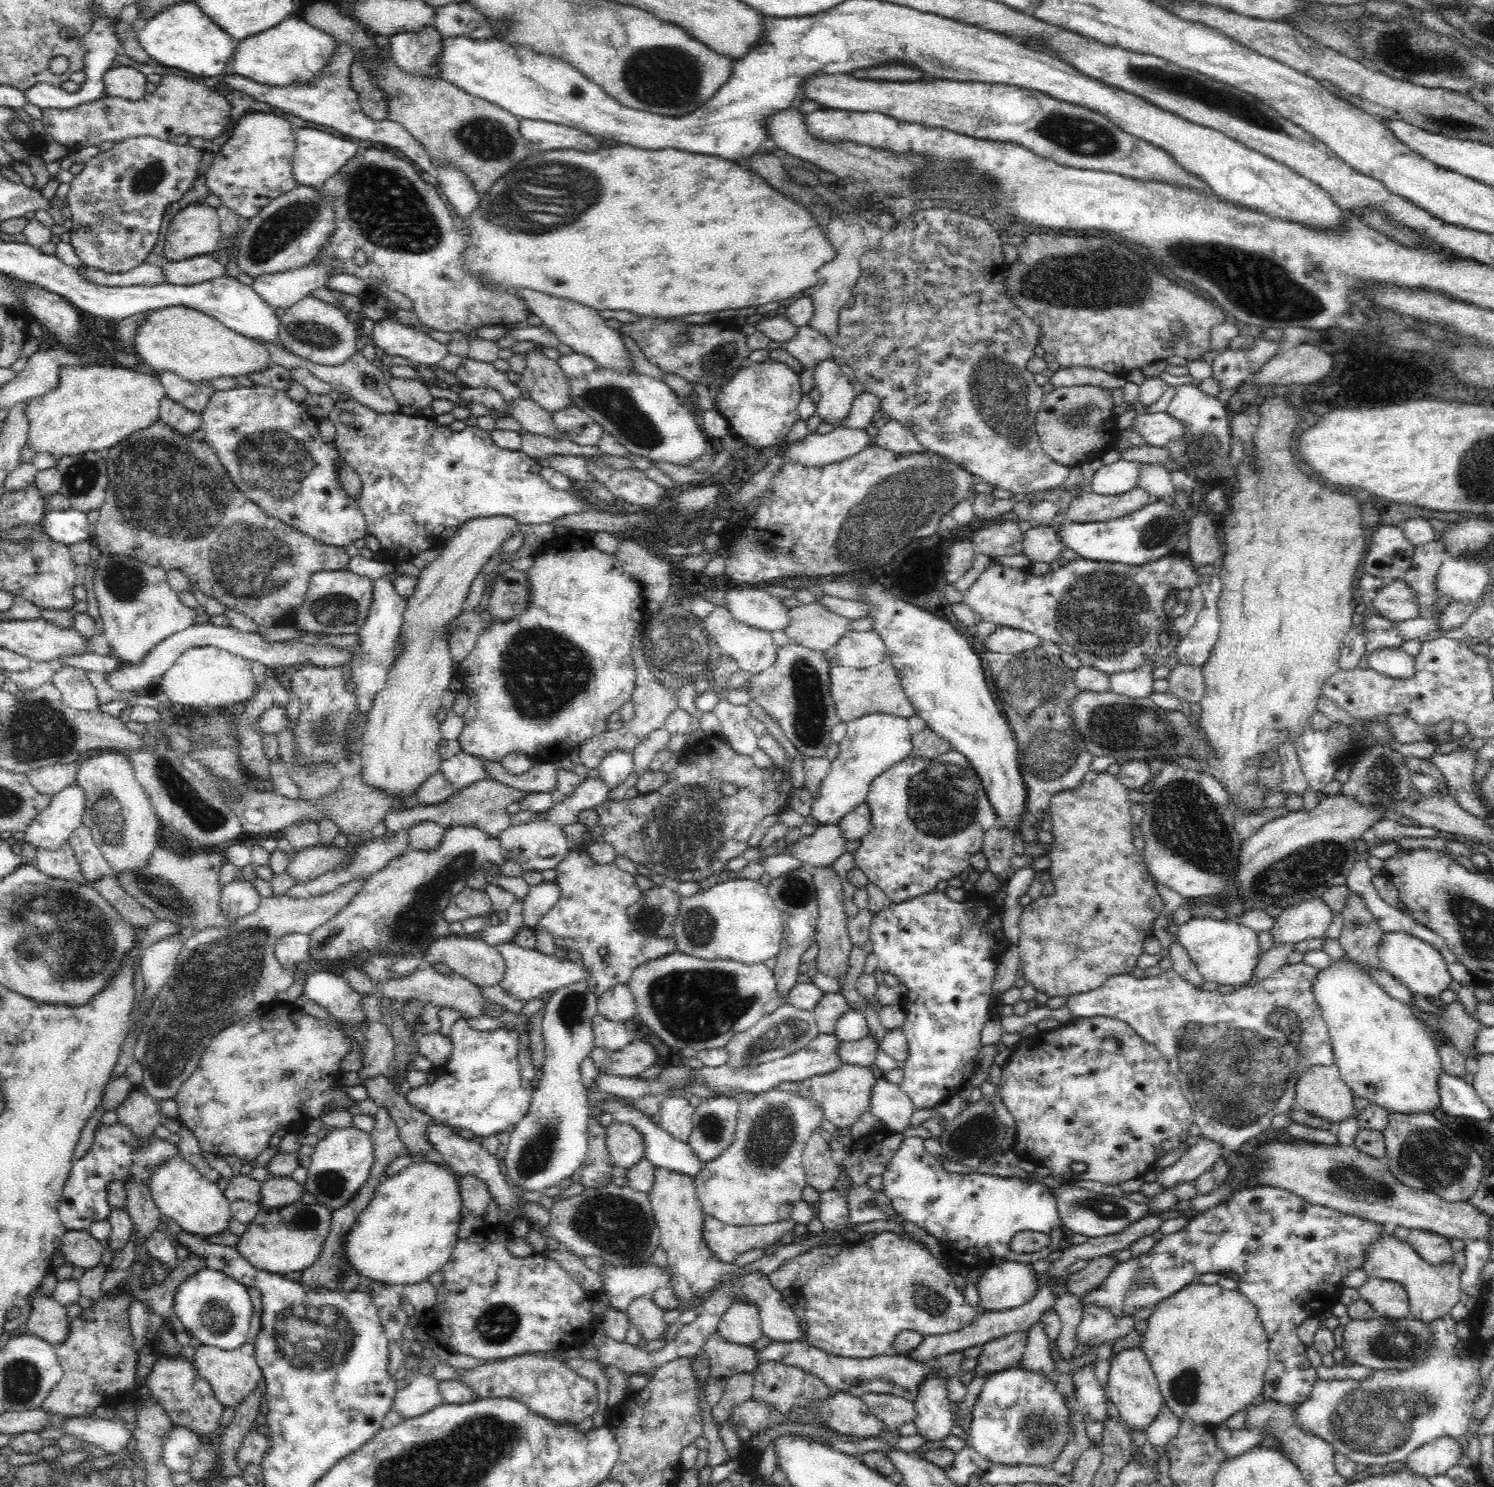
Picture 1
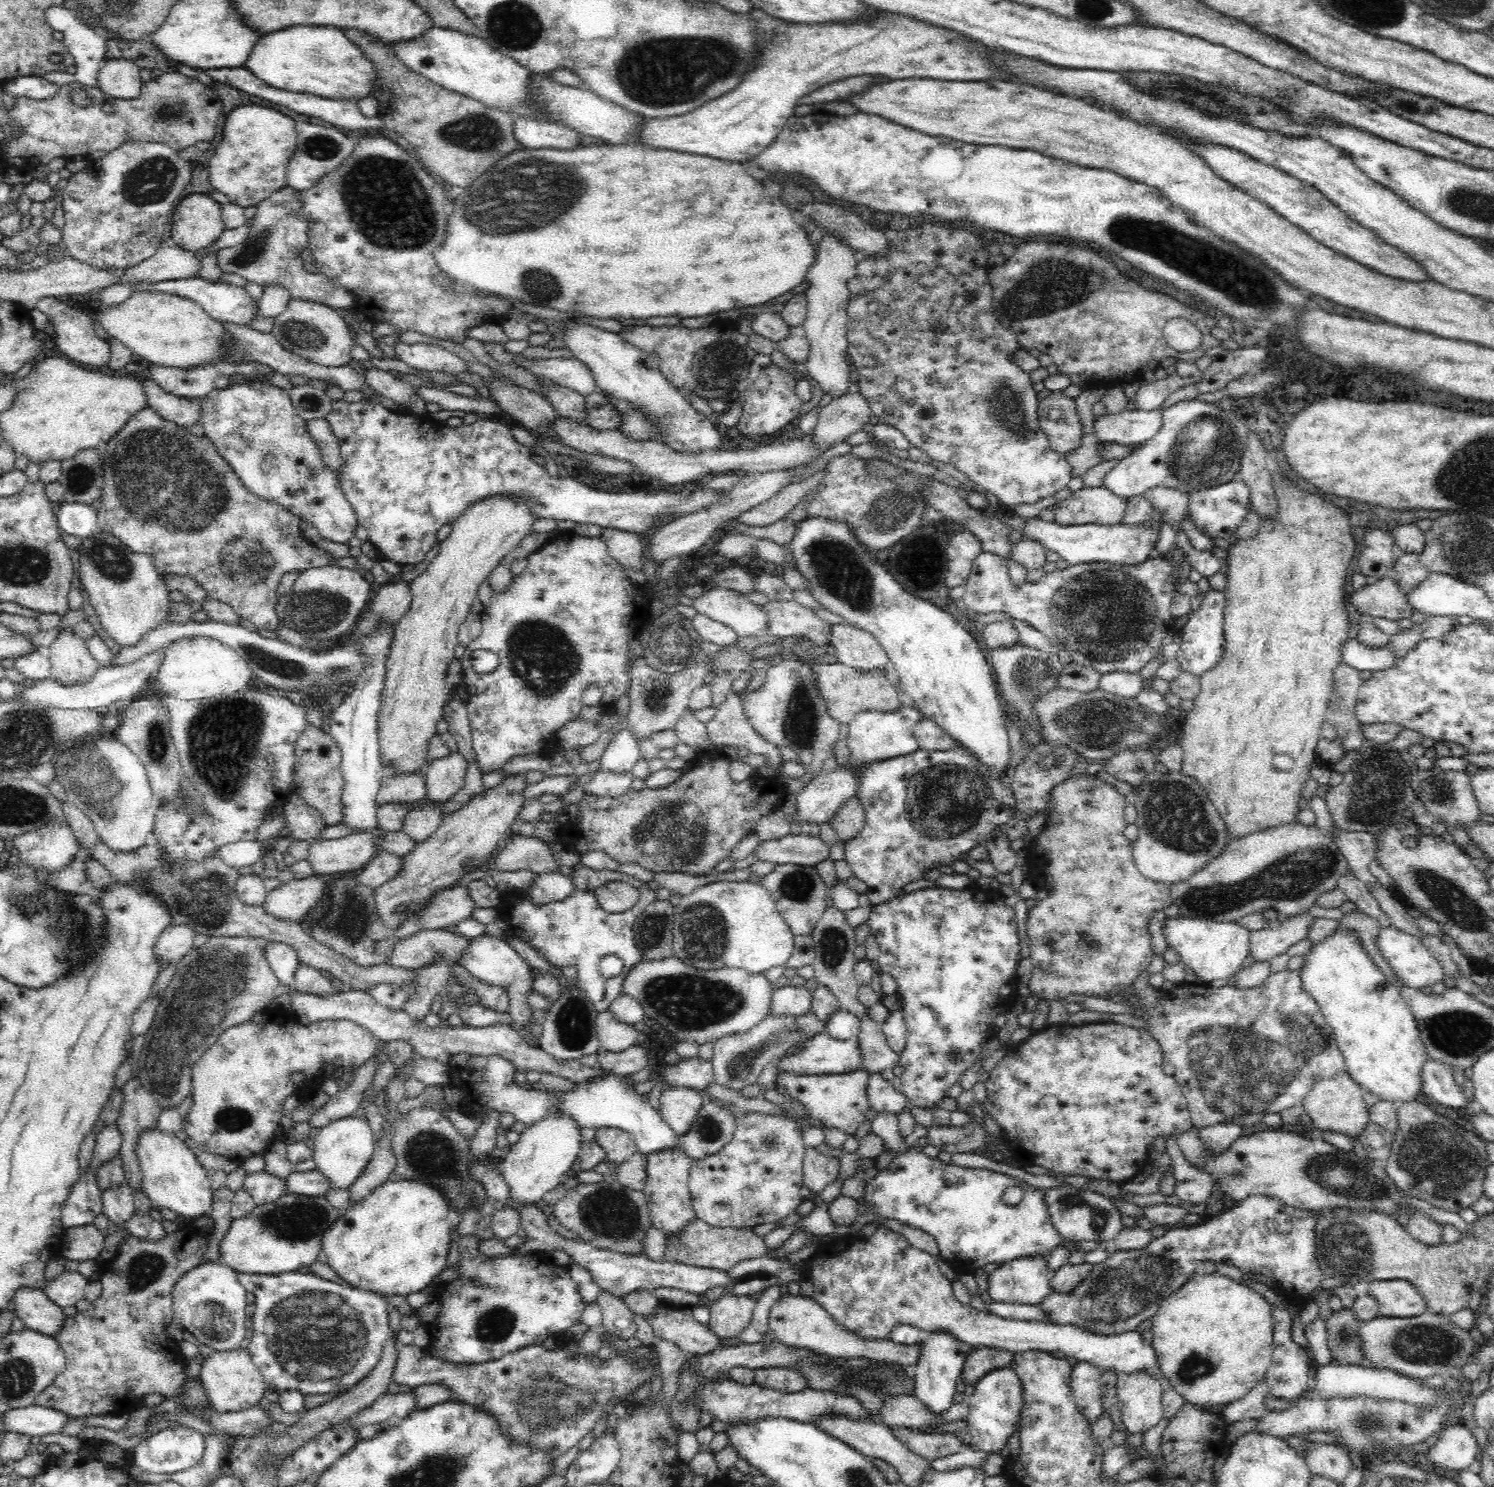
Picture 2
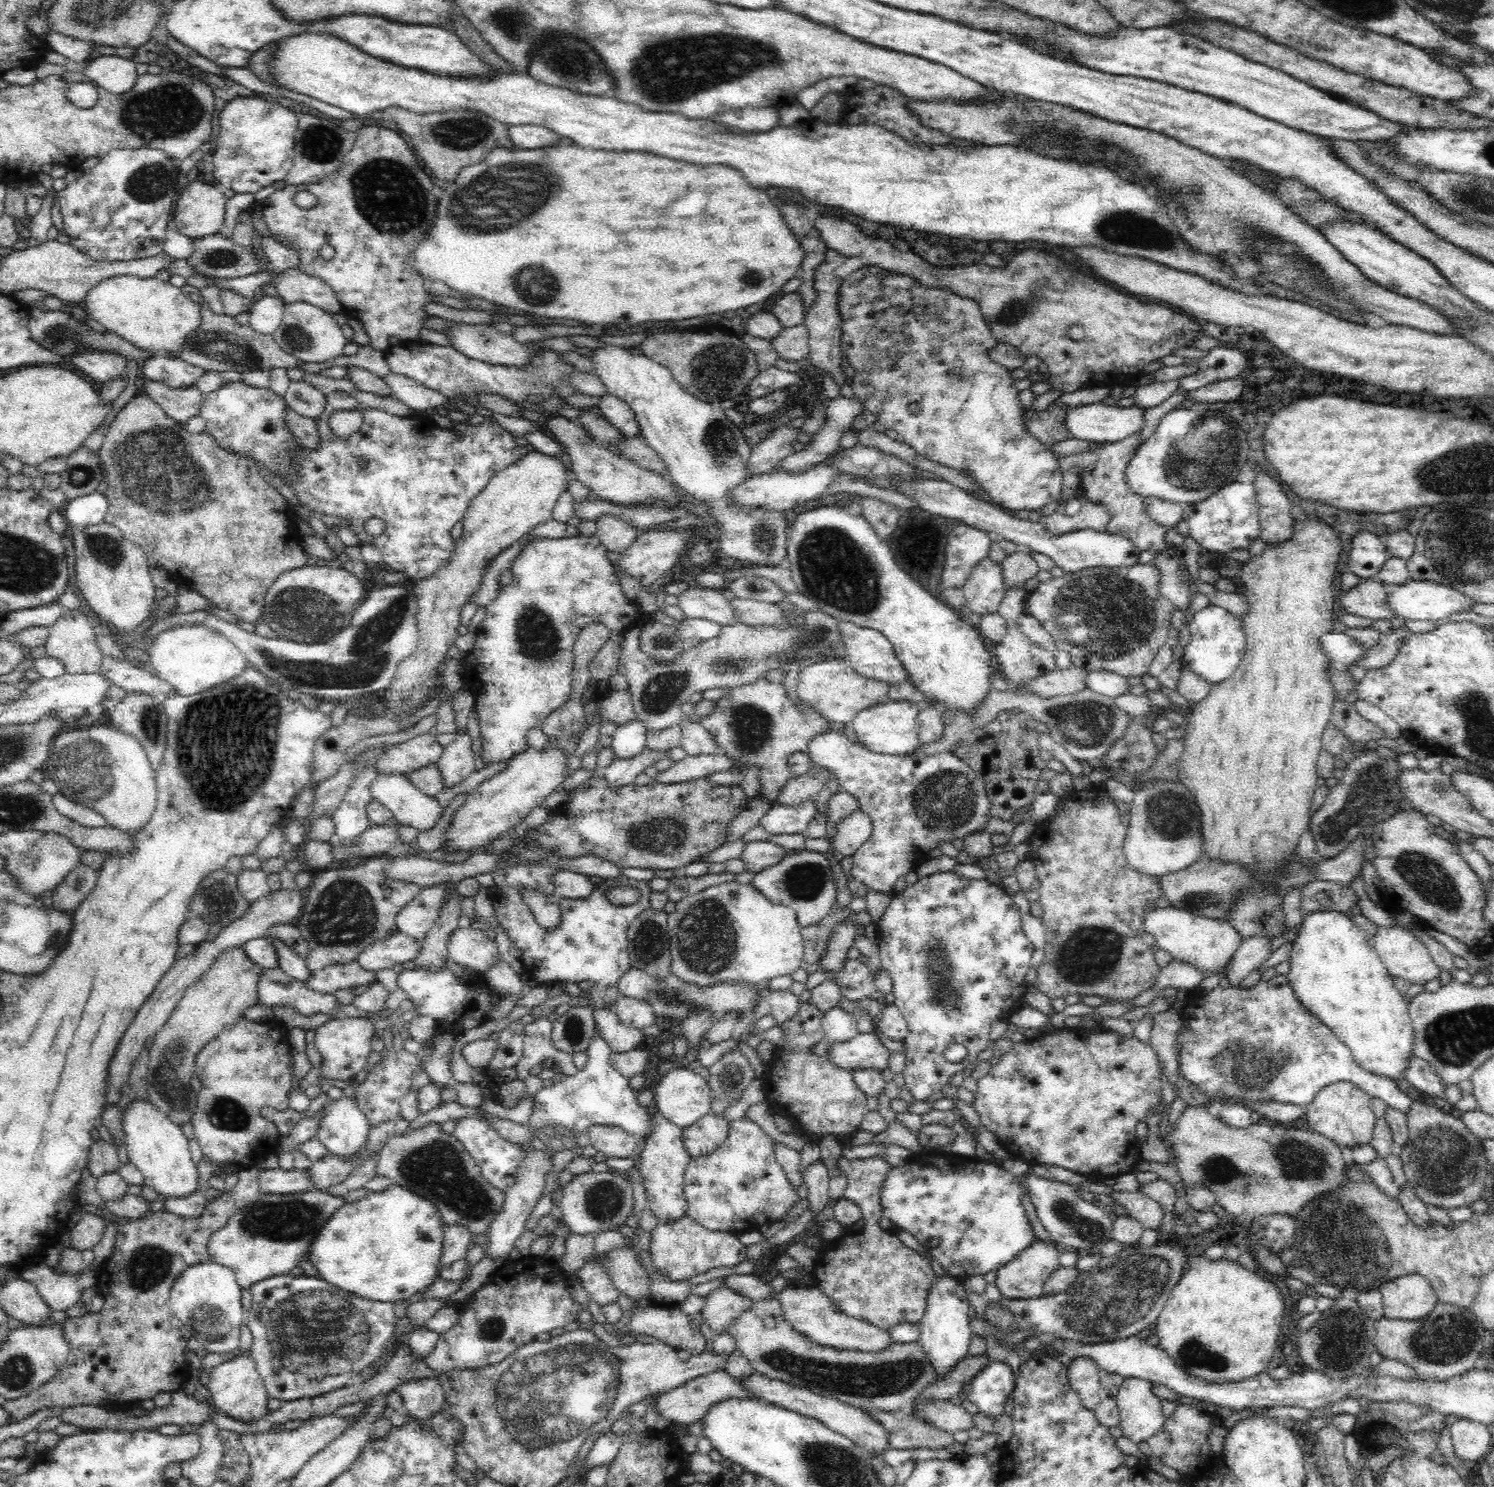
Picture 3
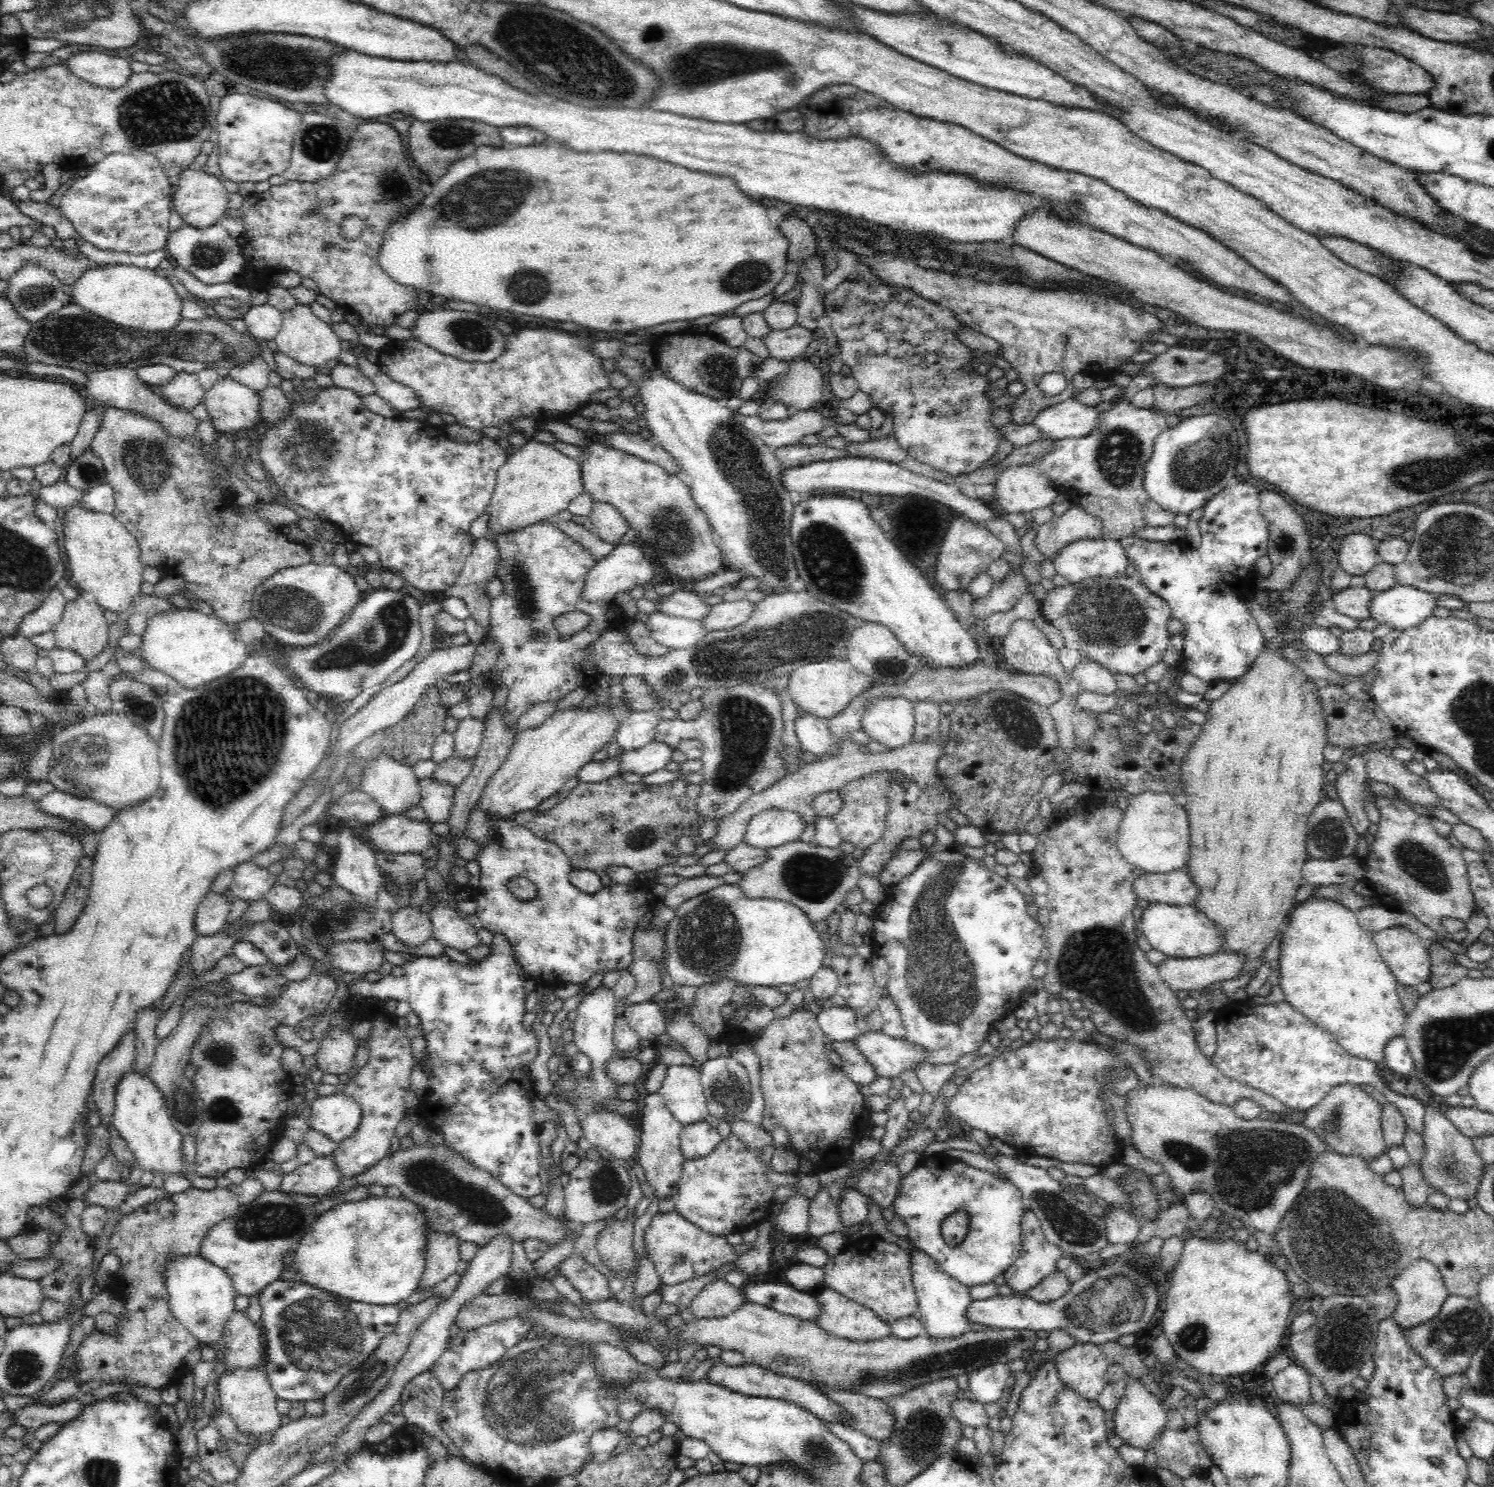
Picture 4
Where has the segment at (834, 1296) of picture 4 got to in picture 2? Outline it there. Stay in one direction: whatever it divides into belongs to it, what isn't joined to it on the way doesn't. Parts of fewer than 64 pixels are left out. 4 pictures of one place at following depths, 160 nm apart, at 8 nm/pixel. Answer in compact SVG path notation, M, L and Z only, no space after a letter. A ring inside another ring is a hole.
M801 1293L781 1295L769 1314L769 1328L774 1332L781 1345L795 1349L807 1349L831 1359L868 1359L870 1362L900 1363L915 1366L920 1355L919 1344L898 1345L889 1339L862 1339L854 1332L842 1327L836 1319L814 1298Z

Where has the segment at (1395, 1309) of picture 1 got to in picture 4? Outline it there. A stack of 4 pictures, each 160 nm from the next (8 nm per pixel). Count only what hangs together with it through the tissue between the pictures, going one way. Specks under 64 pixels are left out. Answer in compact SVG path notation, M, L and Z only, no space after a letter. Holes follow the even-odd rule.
M1422 1258L1410 1262L1392 1281L1391 1287L1398 1293L1400 1298L1392 1318L1404 1330L1422 1326L1422 1324L1426 1324L1432 1318L1436 1318L1441 1312L1446 1298L1450 1295L1439 1268L1429 1260Z

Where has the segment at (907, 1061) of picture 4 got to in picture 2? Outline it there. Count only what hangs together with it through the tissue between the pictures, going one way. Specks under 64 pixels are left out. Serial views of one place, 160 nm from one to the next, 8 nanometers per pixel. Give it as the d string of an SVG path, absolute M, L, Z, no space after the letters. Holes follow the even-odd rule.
M827 1032L805 1041L803 1050L791 1057L784 1057L778 1064L779 1072L794 1074L848 1074L865 1070L858 1037L841 1041Z

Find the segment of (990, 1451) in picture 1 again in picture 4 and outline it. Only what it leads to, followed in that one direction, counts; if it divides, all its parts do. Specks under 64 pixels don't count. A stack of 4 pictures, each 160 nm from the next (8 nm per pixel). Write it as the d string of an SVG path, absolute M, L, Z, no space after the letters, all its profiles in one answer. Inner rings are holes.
M995 1363L972 1372L968 1377L969 1390L976 1401L990 1404L1002 1398L1012 1373L1008 1364Z

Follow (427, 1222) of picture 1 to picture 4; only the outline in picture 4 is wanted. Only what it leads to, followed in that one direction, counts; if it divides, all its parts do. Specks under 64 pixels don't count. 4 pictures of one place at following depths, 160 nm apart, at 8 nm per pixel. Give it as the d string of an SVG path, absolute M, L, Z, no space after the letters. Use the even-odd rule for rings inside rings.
M369 1196L360 1201L338 1203L317 1216L294 1246L291 1267L299 1274L298 1283L306 1283L331 1295L370 1306L398 1305L418 1288L424 1270L426 1252L426 1218L414 1202L398 1198Z

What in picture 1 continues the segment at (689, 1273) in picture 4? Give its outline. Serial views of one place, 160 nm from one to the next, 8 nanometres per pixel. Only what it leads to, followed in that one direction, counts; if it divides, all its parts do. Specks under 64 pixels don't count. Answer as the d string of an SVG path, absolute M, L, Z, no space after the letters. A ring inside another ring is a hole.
M705 1215L702 1238L718 1261L734 1265L736 1258L748 1250L758 1250L779 1243L781 1237L794 1225L795 1222L788 1218L769 1225L734 1226Z

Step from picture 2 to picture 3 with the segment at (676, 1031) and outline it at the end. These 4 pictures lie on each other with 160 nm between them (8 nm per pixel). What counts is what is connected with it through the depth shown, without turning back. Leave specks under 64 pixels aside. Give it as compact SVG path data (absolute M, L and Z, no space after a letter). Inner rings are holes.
M630 968L618 981L618 997L640 999L652 1006L656 1015L668 1018L686 1019L696 1006L707 1006L713 1012L716 1022L726 1014L726 1012L750 1012L753 1013L755 1004L759 1000L759 995L754 991L754 985L728 981L715 984L709 987L700 987L694 983L682 982L670 975L666 980L655 980L652 976L646 975L642 970Z

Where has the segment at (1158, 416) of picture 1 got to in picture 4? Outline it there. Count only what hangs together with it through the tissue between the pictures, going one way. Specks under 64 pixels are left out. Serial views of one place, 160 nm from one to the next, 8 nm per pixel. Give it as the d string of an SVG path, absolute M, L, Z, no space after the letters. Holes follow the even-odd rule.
M1070 397L1064 402L1040 410L1032 424L1041 431L1042 438L1052 441L1081 438L1087 436L1097 426L1098 414L1093 407Z

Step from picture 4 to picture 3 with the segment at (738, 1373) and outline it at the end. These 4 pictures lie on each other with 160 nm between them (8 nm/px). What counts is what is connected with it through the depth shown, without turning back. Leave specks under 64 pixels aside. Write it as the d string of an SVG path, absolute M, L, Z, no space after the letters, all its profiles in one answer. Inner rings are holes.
M758 1372L735 1380L743 1387L742 1389L748 1391L750 1398L777 1404L778 1406L786 1407L788 1410L796 1410L798 1414L816 1418L830 1430L846 1436L846 1438L854 1442L858 1447L861 1447L866 1453L868 1451L880 1453L883 1449L889 1448L888 1438L886 1432L882 1429L882 1425L879 1425L868 1413L851 1404L832 1397L822 1396L821 1394L812 1392L810 1389L770 1379L768 1376L759 1374Z

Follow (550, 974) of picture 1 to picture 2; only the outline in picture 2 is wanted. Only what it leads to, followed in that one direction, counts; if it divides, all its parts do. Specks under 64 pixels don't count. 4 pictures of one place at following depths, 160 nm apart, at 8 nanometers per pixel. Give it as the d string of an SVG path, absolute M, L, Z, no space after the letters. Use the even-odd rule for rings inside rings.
M486 933L476 936L476 938L468 939L466 948L462 950L461 958L454 964L464 968L468 971L472 977L480 980L484 980L487 984L492 986L503 986L510 996L510 1008L508 1014L512 1016L513 1022L521 1026L526 1032L529 1032L528 1036L523 1037L524 1040L528 1037L527 1044L534 1047L540 1047L539 1038L532 1035L531 1028L528 1022L533 1022L532 1013L533 1010L528 1007L526 1003L526 996L528 992L532 991L532 967L528 966L522 958L512 949L512 946L503 941L497 936L492 936Z

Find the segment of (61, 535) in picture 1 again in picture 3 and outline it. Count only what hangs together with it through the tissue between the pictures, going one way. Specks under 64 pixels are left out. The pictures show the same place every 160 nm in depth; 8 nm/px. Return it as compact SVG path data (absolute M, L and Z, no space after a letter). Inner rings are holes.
M96 490L86 496L69 500L62 513L64 517L66 516L70 529L86 528L104 520L108 509L109 502L106 494Z

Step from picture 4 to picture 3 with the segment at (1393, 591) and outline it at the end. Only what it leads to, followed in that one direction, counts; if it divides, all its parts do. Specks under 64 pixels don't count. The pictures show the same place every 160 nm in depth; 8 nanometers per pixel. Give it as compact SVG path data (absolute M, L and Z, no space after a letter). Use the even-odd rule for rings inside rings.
M1412 581L1386 594L1386 603L1394 616L1408 620L1442 622L1454 612L1466 612L1472 601L1466 595L1432 581Z

